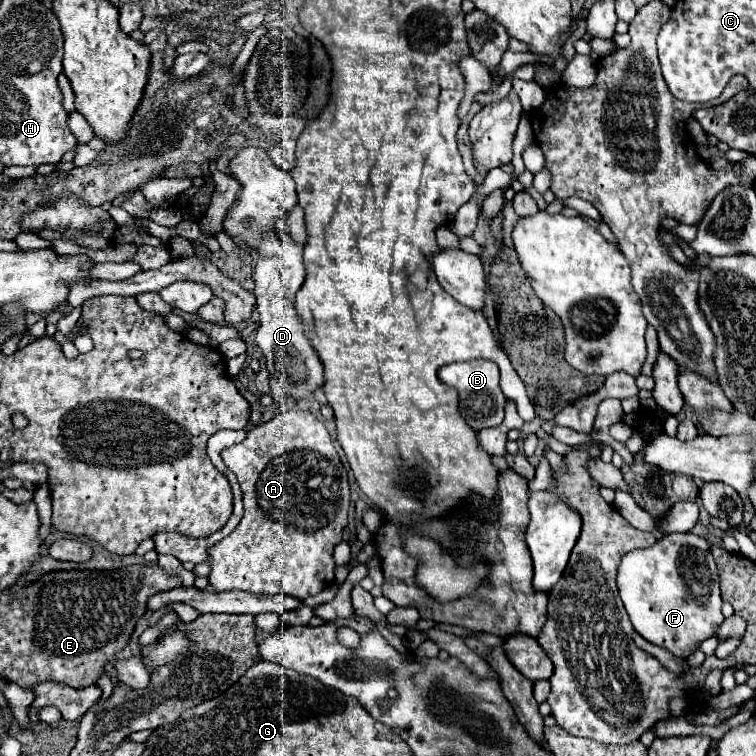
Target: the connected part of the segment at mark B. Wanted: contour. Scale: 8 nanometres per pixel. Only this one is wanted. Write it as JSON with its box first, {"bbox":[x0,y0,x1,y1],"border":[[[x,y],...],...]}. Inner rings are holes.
{"bbox":[439,360,507,430],"border":[[[465,360],[465,362],[457,362],[457,364],[447,364],[447,366],[439,368],[439,378],[459,392],[461,414],[471,428],[483,430],[483,428],[499,426],[503,422],[503,406],[505,406],[507,398],[503,396],[503,392],[499,388],[499,368],[495,362]]]}

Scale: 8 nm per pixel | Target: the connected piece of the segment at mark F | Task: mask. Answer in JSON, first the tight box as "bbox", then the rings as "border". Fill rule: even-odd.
{"bbox":[617,532,725,658],"border":[[[691,532],[665,534],[655,546],[629,552],[621,560],[617,586],[633,628],[647,642],[669,650],[677,658],[687,658],[695,652],[703,640],[717,634],[725,620],[709,542]]]}

